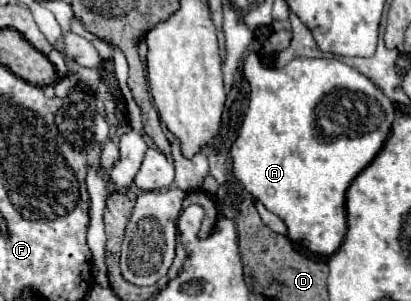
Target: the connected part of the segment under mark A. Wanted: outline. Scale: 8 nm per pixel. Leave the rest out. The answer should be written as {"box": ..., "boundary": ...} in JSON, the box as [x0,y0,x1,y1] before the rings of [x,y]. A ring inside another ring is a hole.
{"box":[230,54,394,256],"boundary":[[[250,54],[244,60],[244,76],[250,82],[250,102],[248,102],[248,110],[244,114],[238,138],[234,140],[234,144],[230,148],[232,172],[238,178],[238,182],[244,186],[246,192],[250,192],[256,200],[260,200],[270,212],[274,212],[286,224],[288,238],[294,244],[300,244],[308,252],[318,254],[318,256],[332,256],[336,252],[336,248],[342,244],[342,238],[346,234],[346,208],[344,208],[346,190],[352,184],[352,180],[374,160],[374,156],[380,152],[384,140],[388,138],[388,132],[390,132],[390,126],[394,120],[394,106],[384,96],[384,92],[380,92],[380,88],[376,88],[376,84],[372,84],[372,80],[368,80],[364,74],[356,72],[352,66],[344,64],[338,58],[296,58],[282,68],[266,68],[258,62],[256,54]]]}

